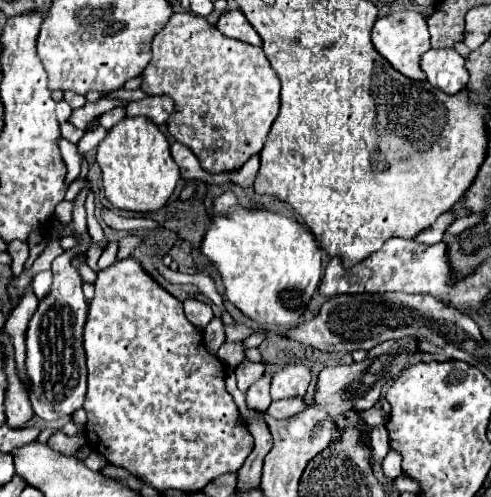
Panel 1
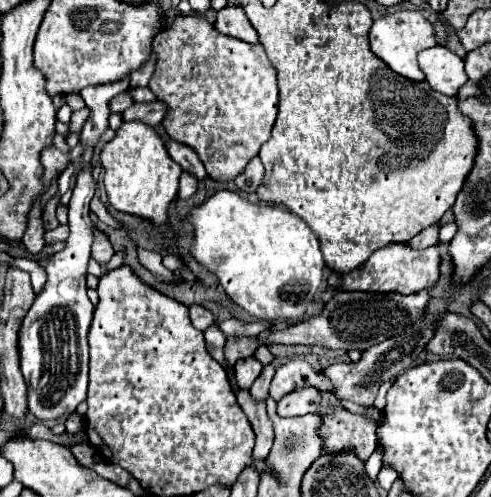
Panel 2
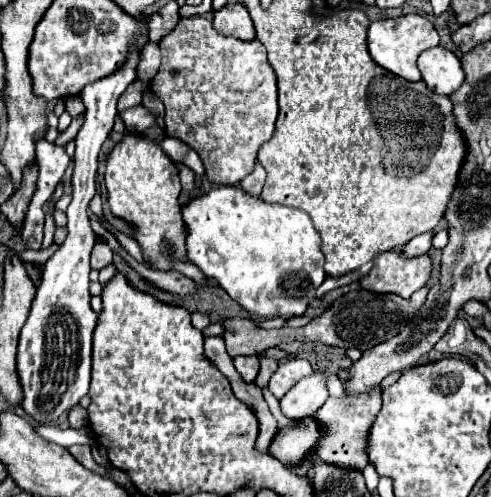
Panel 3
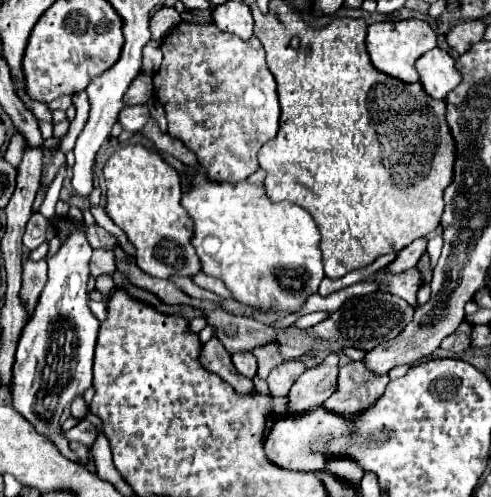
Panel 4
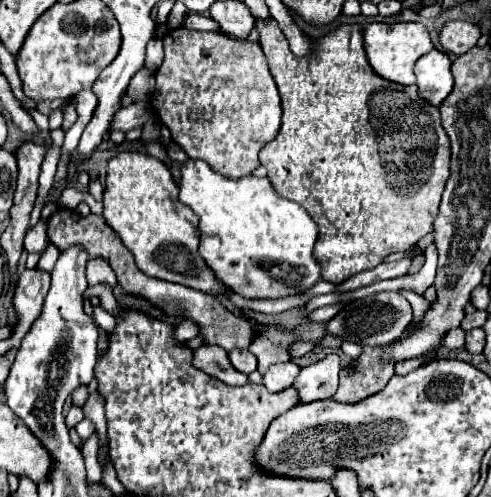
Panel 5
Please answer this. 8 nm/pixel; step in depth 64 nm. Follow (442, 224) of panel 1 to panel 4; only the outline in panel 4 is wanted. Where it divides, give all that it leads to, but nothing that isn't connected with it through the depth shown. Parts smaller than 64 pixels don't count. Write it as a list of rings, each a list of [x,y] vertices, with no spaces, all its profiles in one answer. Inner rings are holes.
[[[418,238],[412,244],[408,244],[404,250],[398,252],[396,260],[392,262],[392,266],[388,266],[388,270],[390,272],[402,272],[402,270],[414,266],[420,260],[420,256],[426,252],[426,244],[428,244],[426,238]]]

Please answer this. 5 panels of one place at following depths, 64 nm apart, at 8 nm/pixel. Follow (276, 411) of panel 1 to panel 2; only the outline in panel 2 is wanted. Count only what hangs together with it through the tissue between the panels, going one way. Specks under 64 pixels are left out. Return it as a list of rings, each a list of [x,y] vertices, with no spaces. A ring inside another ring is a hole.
[[[316,388],[292,392],[282,400],[278,400],[278,416],[304,416],[308,412],[316,412],[318,402],[320,402],[320,394]]]

